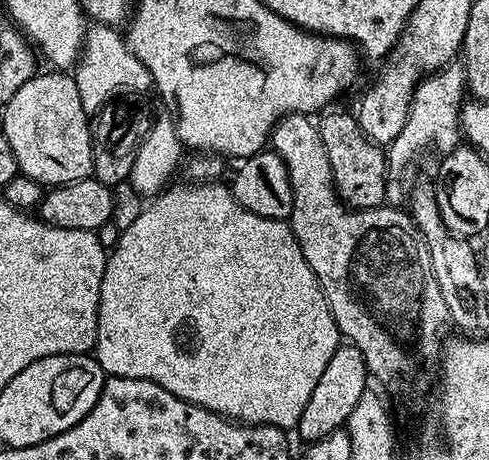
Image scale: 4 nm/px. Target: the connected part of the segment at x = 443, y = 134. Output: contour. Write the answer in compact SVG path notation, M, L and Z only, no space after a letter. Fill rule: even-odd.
M451 63L436 72L426 76L422 82L415 87L415 97L411 102L410 113L404 129L397 135L388 146L388 168L392 171L403 171L411 163L415 162L423 153L431 148L437 149L438 154L444 155L451 152L461 143L462 106L467 95L466 79L462 66Z

